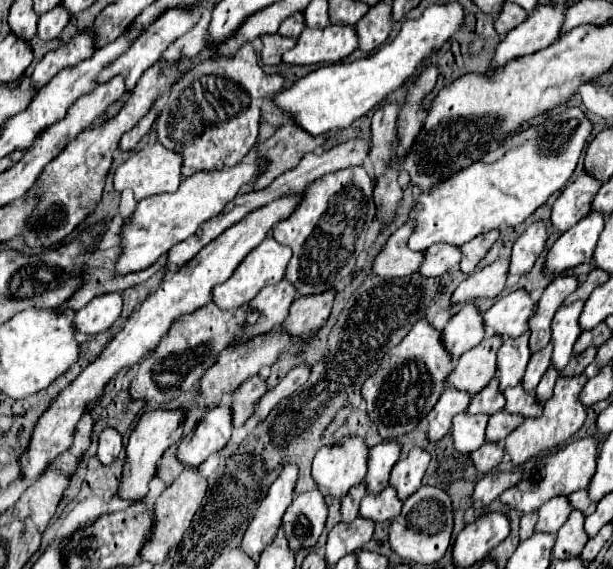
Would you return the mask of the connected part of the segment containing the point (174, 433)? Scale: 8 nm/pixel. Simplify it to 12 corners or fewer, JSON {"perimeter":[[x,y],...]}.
{"perimeter":[[183,409],[141,415],[129,437],[121,499],[147,495],[163,451],[183,435]]}

